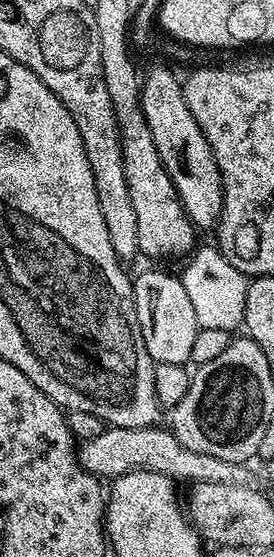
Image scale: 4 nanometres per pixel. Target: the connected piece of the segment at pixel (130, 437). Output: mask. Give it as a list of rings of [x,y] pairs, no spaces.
[[[160,425],[147,428],[109,426],[94,439],[87,439],[80,443],[81,469],[86,474],[93,474],[99,480],[112,480],[120,474],[126,474],[132,470],[154,470],[160,474],[170,475],[177,480],[186,478],[189,484],[236,482],[242,477],[240,475],[242,467],[238,463],[215,460],[215,456],[203,456],[203,452],[191,452],[191,448],[183,448],[183,444],[179,444],[172,429],[161,429]]]

